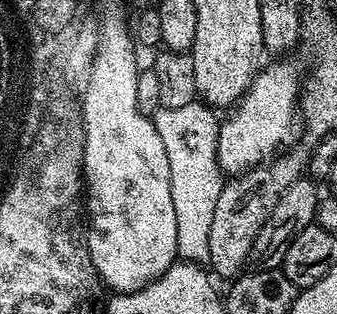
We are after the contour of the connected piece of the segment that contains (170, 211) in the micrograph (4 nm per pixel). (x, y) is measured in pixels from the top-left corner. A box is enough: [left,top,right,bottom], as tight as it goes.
[80,16,178,294]

